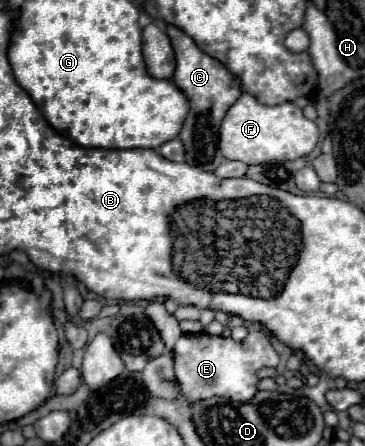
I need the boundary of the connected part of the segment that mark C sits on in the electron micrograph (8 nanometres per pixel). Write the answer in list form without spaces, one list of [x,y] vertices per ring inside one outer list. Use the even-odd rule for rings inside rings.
[[[167,26],[167,34],[171,38],[175,58],[177,58],[177,70],[173,74],[173,84],[189,98],[189,106],[191,106],[191,110],[185,118],[183,130],[179,132],[179,138],[185,146],[185,158],[189,164],[193,164],[197,168],[215,170],[221,164],[221,162],[217,162],[219,126],[221,126],[221,120],[223,120],[227,108],[241,96],[239,80],[235,76],[231,76],[227,72],[227,68],[223,68],[223,64],[219,64],[215,58],[201,52],[183,30],[179,30],[175,26]]]

